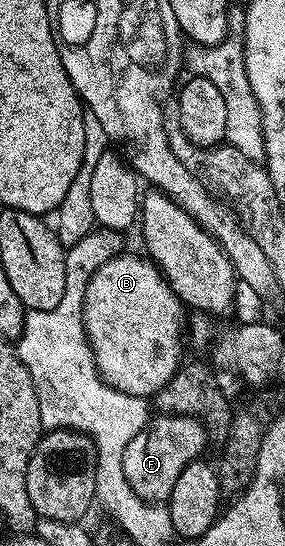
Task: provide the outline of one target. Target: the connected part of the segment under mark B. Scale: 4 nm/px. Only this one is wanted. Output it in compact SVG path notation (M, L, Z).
M121 252L106 260L90 277L90 284L86 284L84 324L101 378L116 390L147 399L156 395L182 365L180 353L186 350L182 337L186 330L186 307L164 278L164 271L151 258L140 254Z

